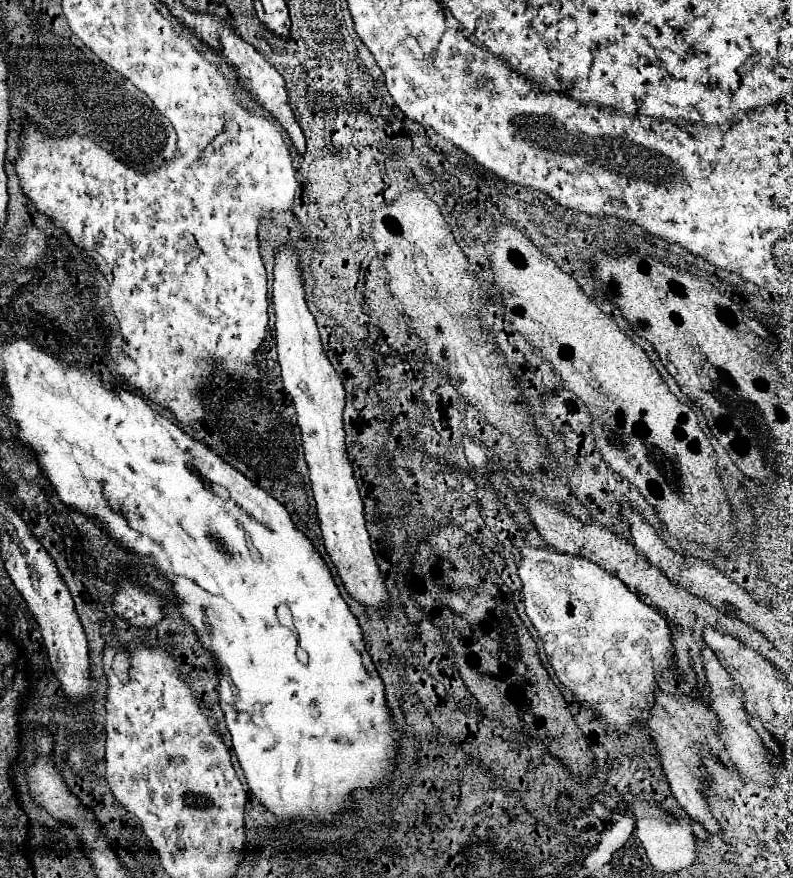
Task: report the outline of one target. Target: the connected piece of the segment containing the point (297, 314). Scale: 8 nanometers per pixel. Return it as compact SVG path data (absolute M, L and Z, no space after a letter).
M279 247L275 255L275 281L273 281L273 307L275 307L275 333L283 387L291 395L299 427L303 435L305 459L309 465L309 477L313 485L313 495L317 501L317 515L323 531L325 549L335 563L345 589L363 605L385 607L387 591L371 551L369 533L365 529L363 501L359 497L357 483L353 479L353 469L345 453L343 443L343 407L345 389L331 367L327 355L321 349L319 333L313 315L307 309L303 297L301 271L297 267L297 253L289 247Z

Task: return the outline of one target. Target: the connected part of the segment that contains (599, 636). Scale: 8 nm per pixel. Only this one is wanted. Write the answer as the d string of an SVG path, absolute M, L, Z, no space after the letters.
M525 543L521 549L519 549L519 579L521 579L521 583L523 583L523 603L525 603L525 611L527 611L527 617L531 619L531 623L535 625L535 629L537 629L537 633L539 633L539 637L541 637L541 641L545 643L543 645L543 649L545 649L545 653L547 653L547 657L549 657L549 661L551 661L551 665L553 665L553 669L555 669L555 675L559 677L559 681L567 687L567 689L571 689L571 693L575 695L575 699L581 703L581 705L589 705L589 707L593 707L595 711L599 711L601 713L601 717L605 719L605 723L607 723L607 727L609 727L609 715L617 715L617 721L621 721L621 723L631 723L631 721L641 721L641 719L645 719L647 717L647 711L651 709L651 705L653 705L653 689L657 687L657 681L655 681L655 677L657 675L661 675L661 673L665 673L667 669L671 669L673 671L673 647L671 647L671 631L669 631L669 627L667 627L667 621L661 617L661 615L657 615L655 613L655 609L651 609L651 607L647 607L645 603L641 603L639 601L639 597L635 595L635 593L631 593L615 575L611 575L611 573L607 573L605 569L601 569L601 567L597 567L593 561L585 561L583 557L573 557L573 555L567 555L567 553L561 553L561 551L557 551L557 549L553 549L553 547L533 547L533 545L529 545L529 543Z

